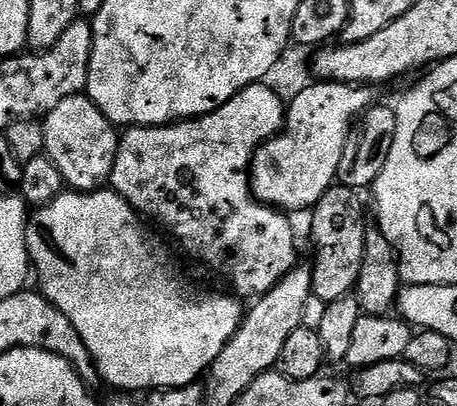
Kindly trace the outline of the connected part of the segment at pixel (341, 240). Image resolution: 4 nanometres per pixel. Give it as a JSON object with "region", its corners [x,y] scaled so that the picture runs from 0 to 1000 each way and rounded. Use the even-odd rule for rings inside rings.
{"region":[[[737,448],[681,515],[685,727],[700,734],[711,751],[766,727],[779,712],[794,665],[794,586],[803,544],[799,544],[799,502],[790,495],[790,483],[792,475],[783,466],[761,463]]]}

